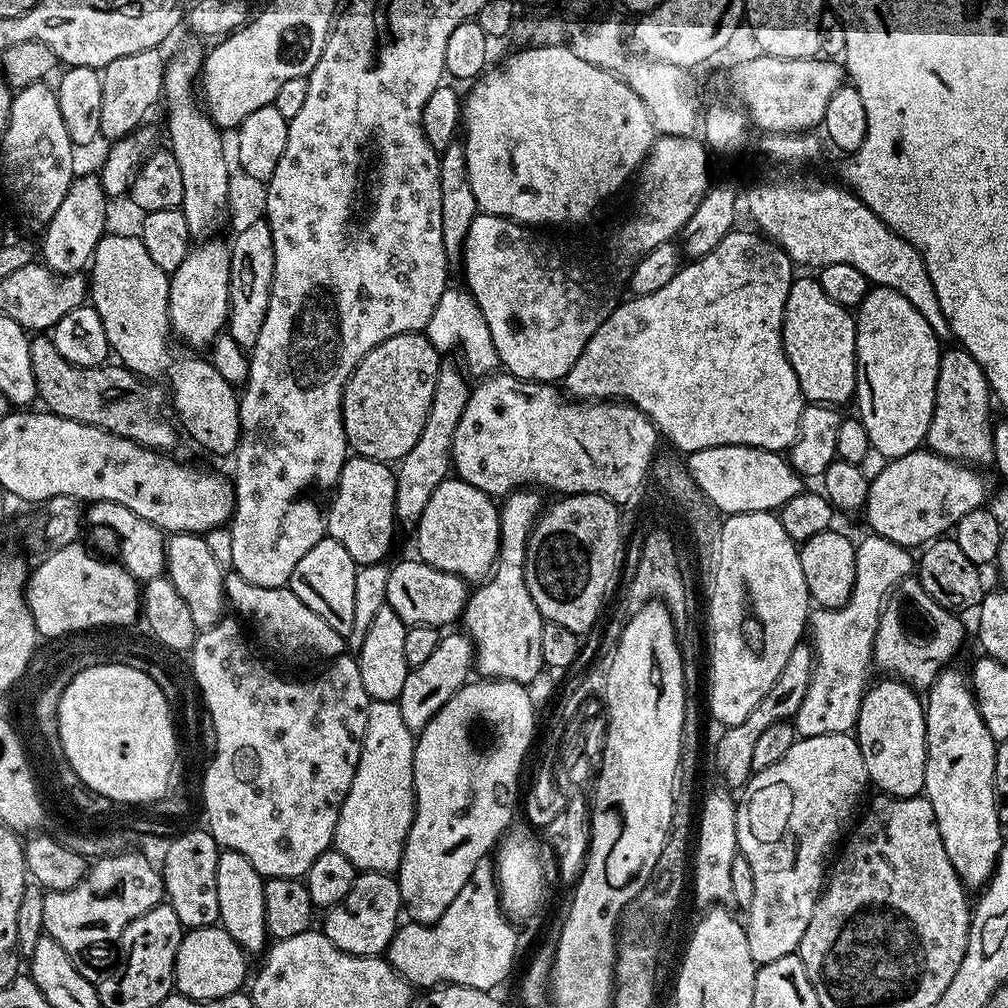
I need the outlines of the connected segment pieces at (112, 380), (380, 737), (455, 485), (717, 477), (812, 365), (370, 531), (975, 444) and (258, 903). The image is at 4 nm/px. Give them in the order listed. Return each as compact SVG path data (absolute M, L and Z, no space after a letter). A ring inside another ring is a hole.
M36 334L29 339L30 366L34 366L36 394L47 411L90 426L104 428L116 436L125 436L144 448L165 454L176 444L176 432L160 417L148 397L145 381L123 366L108 362L103 366L83 368L67 361L55 348L51 335Z
M374 700L369 703L368 713L366 714L366 730L364 731L364 740L360 744L360 761L356 767L354 774L354 782L350 786L350 790L346 794L346 802L342 802L342 810L338 814L338 826L334 830L334 838L332 839L335 851L346 854L346 858L350 858L350 862L354 862L357 870L366 872L386 872L391 873L398 864L398 842L403 842L408 837L408 831L412 825L412 819L416 813L416 791L414 790L414 750L416 742L414 733L406 726L406 722L402 722L402 710L399 703L395 700Z
M459 478L443 480L430 494L426 510L422 510L420 519L414 525L416 548L419 559L443 572L461 576L466 582L480 582L496 567L496 556L500 553L500 510L497 501L482 490L470 486L470 482Z
M737 444L714 446L706 450L687 453L686 463L702 494L723 514L775 513L787 500L794 498L806 488L800 473L781 453L767 452L761 448Z
M797 275L790 286L790 294L786 294L786 310L784 311L784 353L794 366L794 374L800 383L800 389L804 395L805 401L813 404L830 404L833 406L844 406L844 403L851 401L856 394L856 318L849 309L838 306L838 302L830 302L826 290L822 290L819 279L808 276Z
M353 455L342 466L342 474L335 485L336 497L332 509L326 512L326 532L333 540L346 546L346 554L354 558L357 566L387 561L392 539L396 536L396 477L393 469L383 460L371 460Z
M945 347L940 354L938 382L934 394L934 414L930 418L926 437L927 451L936 452L948 460L956 460L969 466L991 465L994 458L992 433L994 400L990 395L988 379L982 366L974 362L974 358L965 348L948 347Z
M221 851L218 858L218 910L219 923L230 934L245 953L263 953L266 948L264 939L269 939L264 909L265 877L254 863L253 857L244 855L243 851Z

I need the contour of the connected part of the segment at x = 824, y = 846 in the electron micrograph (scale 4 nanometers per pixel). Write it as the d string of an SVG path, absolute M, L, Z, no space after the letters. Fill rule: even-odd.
M846 732L797 738L782 762L774 762L774 766L766 766L766 770L749 776L736 805L736 846L739 855L750 862L750 871L754 874L754 902L746 909L748 920L744 933L746 942L750 942L750 958L754 958L756 965L786 958L799 949L810 914L814 914L814 906L826 883L830 857L849 831L867 788L870 781L862 750L856 745L855 735Z

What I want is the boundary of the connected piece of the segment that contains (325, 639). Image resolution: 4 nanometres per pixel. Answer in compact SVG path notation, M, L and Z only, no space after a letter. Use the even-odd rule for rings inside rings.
M227 571L224 575L224 592L229 603L241 613L241 617L250 616L259 630L266 638L278 642L284 649L290 652L300 652L302 654L312 654L325 660L336 659L346 650L346 640L342 637L324 618L315 614L314 610L306 606L304 602L296 594L292 592L291 587L260 587L249 584L234 571Z

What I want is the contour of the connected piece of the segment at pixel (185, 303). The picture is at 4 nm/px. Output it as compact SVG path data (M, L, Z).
M204 238L189 247L186 258L182 258L182 266L170 274L168 313L172 330L175 339L189 349L207 349L225 331L230 310L231 257L232 249L225 241L223 244L220 238Z

